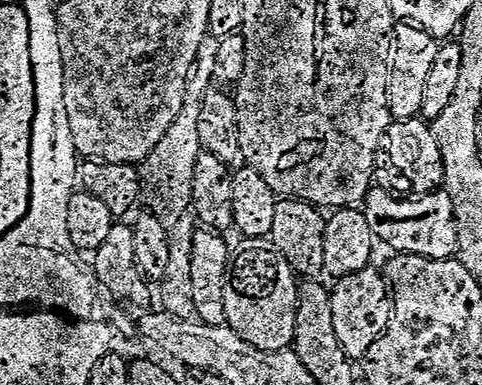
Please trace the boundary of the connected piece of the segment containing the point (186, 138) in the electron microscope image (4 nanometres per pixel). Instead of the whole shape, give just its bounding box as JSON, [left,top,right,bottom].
[137,43,219,218]

